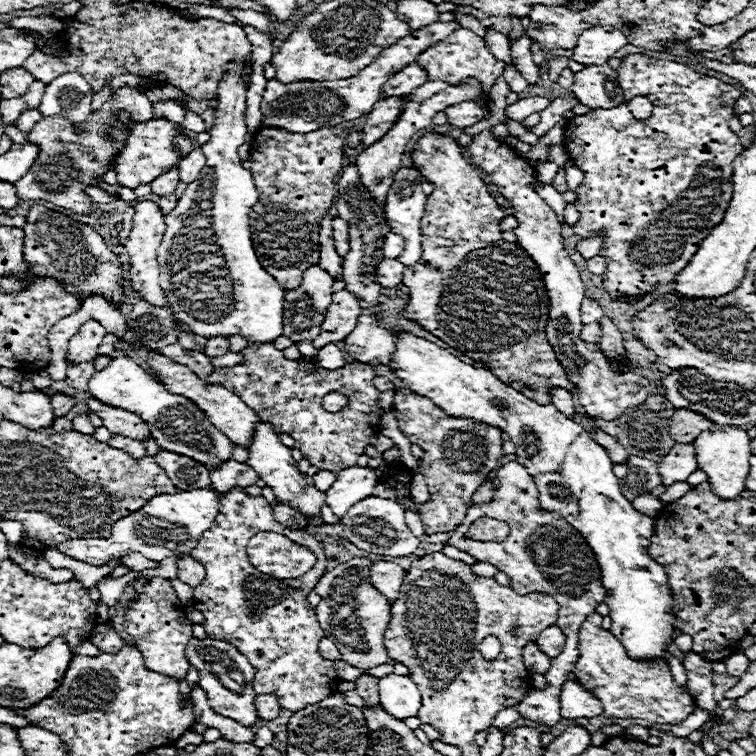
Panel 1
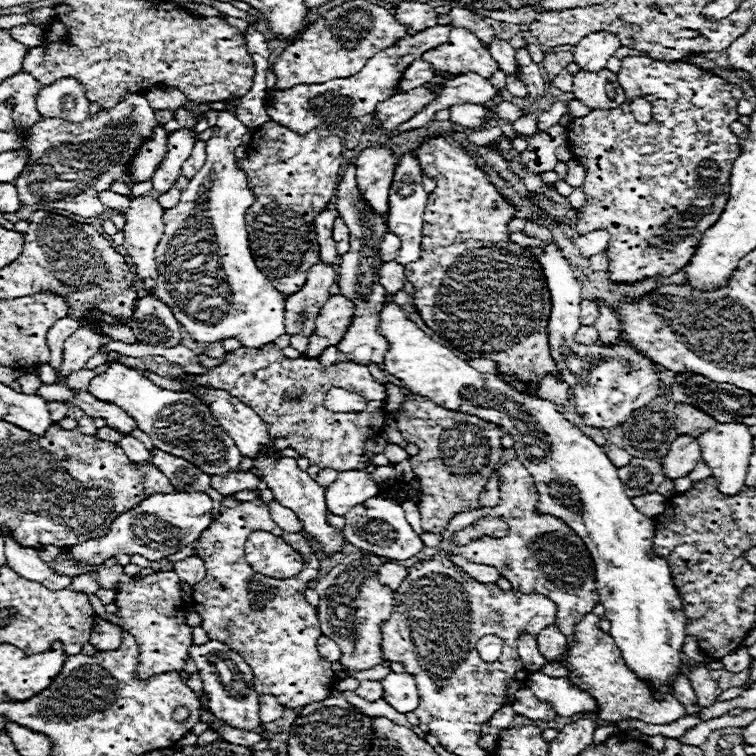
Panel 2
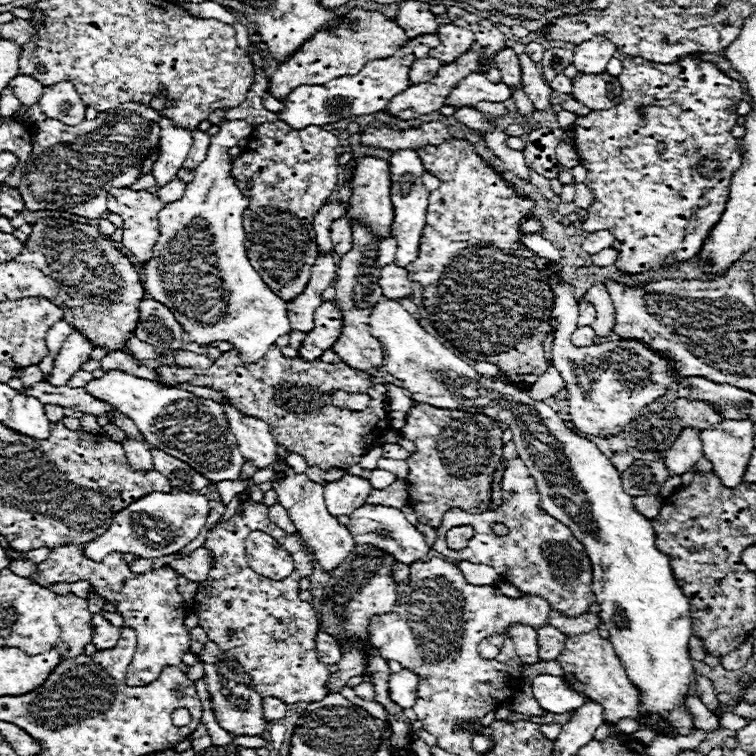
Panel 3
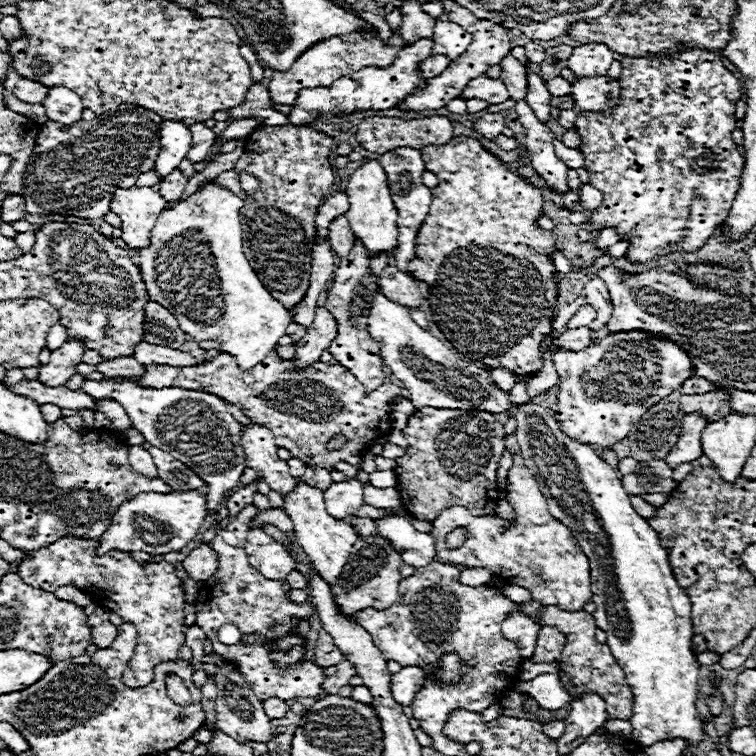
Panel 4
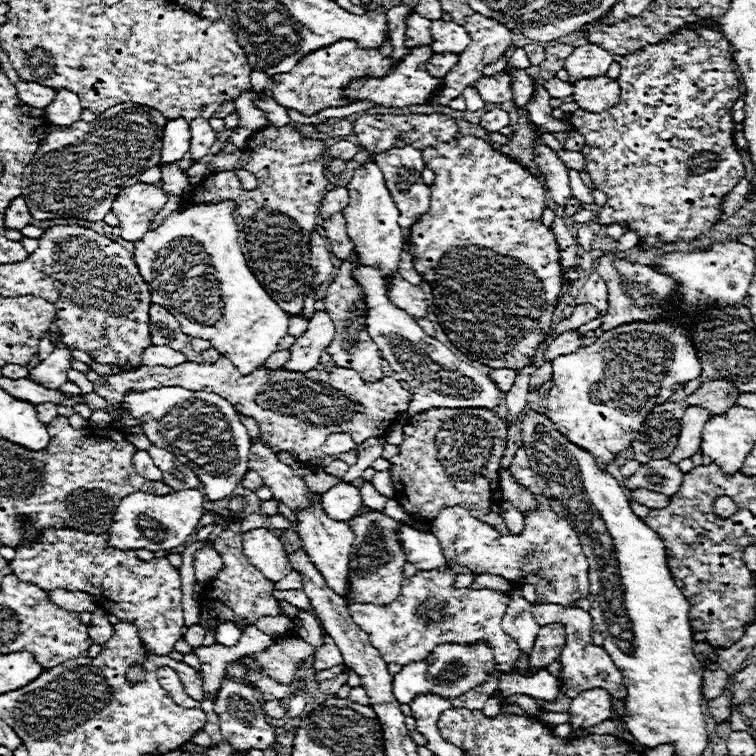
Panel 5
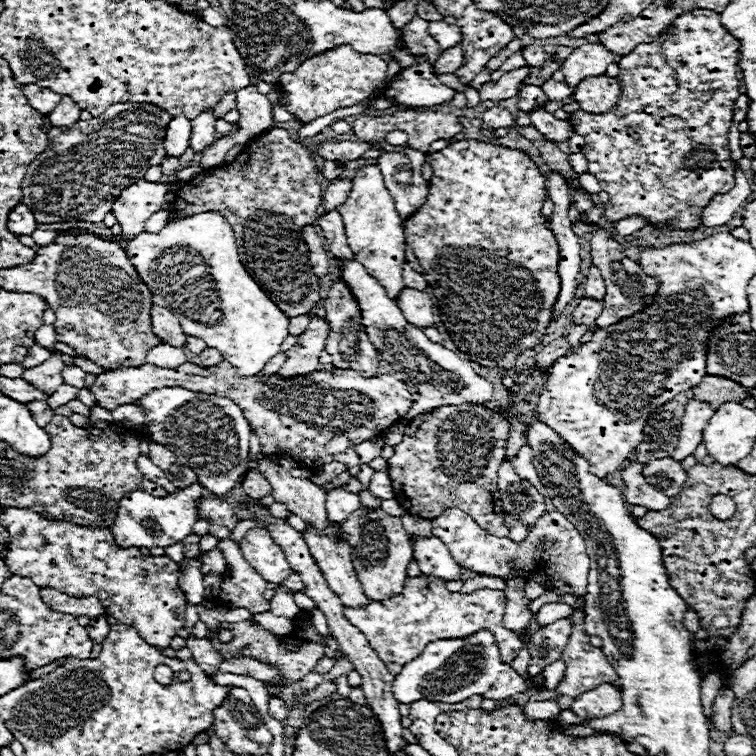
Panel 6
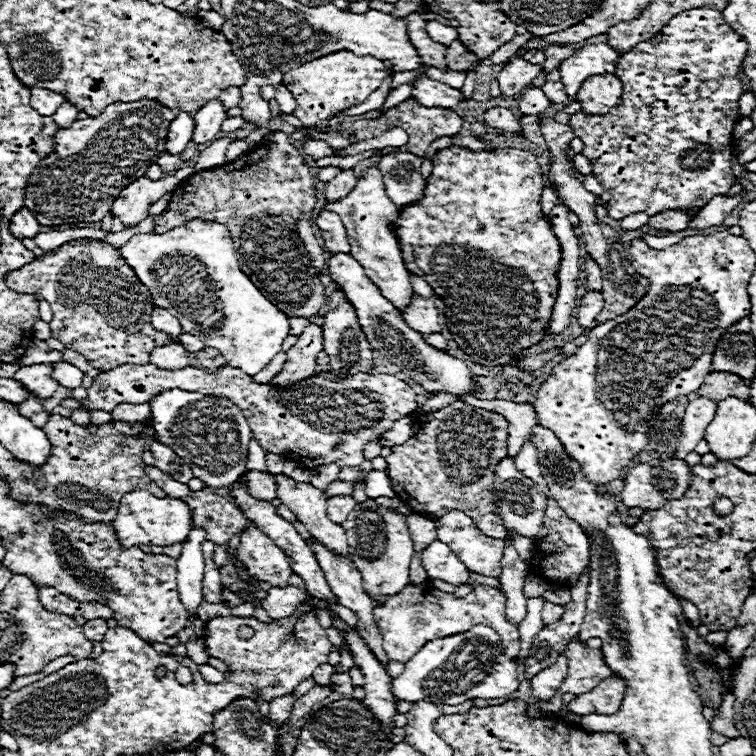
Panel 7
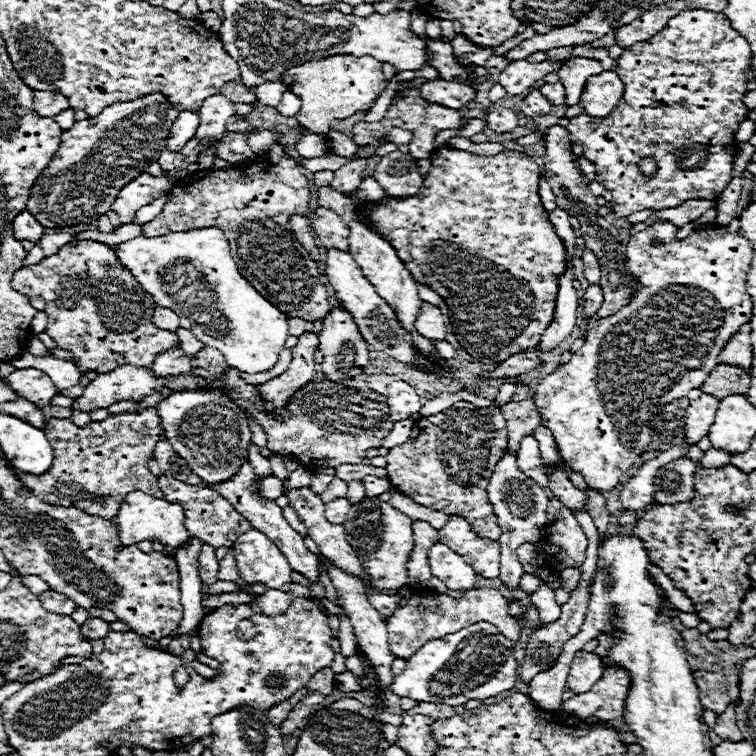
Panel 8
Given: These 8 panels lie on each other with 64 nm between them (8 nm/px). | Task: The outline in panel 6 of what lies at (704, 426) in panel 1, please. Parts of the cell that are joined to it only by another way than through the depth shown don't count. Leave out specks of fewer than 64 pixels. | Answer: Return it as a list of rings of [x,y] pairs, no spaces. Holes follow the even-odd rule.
[[[704,376],[702,382],[694,388],[694,400],[712,404],[714,410],[732,400],[740,402],[744,396],[748,396],[748,392],[740,384],[722,376]]]

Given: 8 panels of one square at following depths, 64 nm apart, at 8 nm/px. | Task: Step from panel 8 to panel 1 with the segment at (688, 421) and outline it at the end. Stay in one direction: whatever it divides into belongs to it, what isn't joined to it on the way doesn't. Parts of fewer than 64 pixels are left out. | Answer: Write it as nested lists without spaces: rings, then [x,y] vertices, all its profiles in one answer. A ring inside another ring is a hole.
[[[674,444],[672,450],[658,462],[658,472],[664,486],[684,482],[696,470],[696,456],[692,444]]]

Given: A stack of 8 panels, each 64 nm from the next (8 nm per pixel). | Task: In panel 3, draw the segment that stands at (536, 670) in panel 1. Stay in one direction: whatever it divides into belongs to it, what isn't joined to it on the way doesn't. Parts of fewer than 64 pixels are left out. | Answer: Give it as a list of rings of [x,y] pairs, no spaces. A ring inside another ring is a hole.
[[[516,624],[508,630],[508,636],[512,636],[512,642],[516,646],[516,652],[522,660],[522,664],[536,664],[540,662],[538,658],[538,640],[536,640],[536,630]]]

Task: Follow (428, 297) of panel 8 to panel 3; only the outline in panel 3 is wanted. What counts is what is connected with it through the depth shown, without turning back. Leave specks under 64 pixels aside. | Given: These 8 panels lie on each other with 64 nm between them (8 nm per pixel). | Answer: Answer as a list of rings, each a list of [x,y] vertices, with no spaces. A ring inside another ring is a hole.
[[[396,150],[392,154],[390,162],[390,182],[392,182],[392,208],[394,208],[394,220],[392,220],[392,234],[398,240],[398,252],[394,264],[400,264],[402,268],[418,258],[420,250],[420,236],[424,228],[426,208],[428,208],[428,190],[422,184],[424,166],[422,160],[414,150]]]

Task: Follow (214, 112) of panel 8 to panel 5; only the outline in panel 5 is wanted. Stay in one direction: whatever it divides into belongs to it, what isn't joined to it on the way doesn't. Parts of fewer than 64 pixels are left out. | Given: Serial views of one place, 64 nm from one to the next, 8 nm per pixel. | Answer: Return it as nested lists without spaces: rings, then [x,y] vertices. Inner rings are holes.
[[[196,118],[190,122],[190,132],[192,132],[192,148],[190,154],[194,160],[200,160],[208,154],[210,146],[216,142],[216,132],[210,128],[208,120]]]

